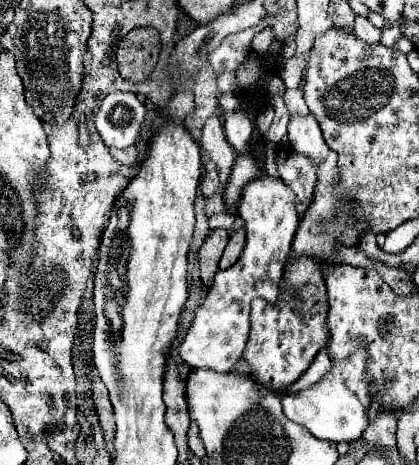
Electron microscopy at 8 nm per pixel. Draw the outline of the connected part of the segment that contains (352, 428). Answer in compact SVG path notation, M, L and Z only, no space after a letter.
M361 346L345 362L333 362L333 370L321 384L307 388L299 394L283 394L283 412L289 420L305 426L313 436L331 442L355 442L367 428L369 378L365 376L365 348Z

